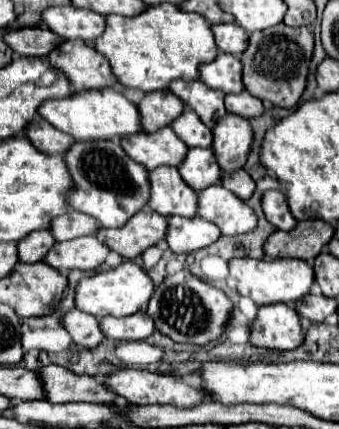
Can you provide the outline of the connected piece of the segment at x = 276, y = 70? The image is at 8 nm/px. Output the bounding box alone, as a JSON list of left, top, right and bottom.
[243,24,313,108]

